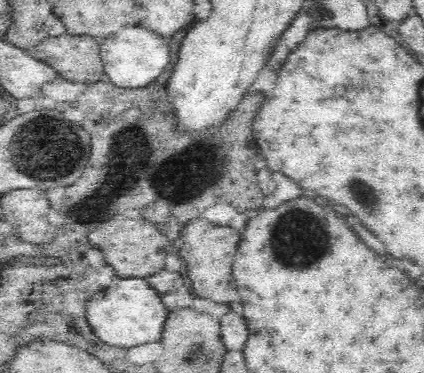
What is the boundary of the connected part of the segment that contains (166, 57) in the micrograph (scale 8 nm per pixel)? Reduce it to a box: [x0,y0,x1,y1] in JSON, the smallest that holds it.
[101,26,173,89]

